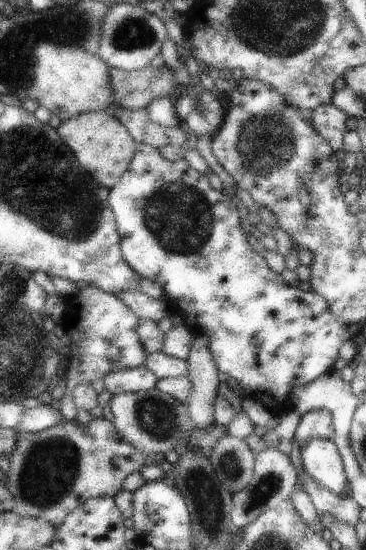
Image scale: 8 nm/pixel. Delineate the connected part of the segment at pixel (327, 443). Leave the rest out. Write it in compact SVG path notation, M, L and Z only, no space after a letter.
M309 439L300 450L303 469L311 479L339 496L345 493L350 484L343 457L332 440Z

